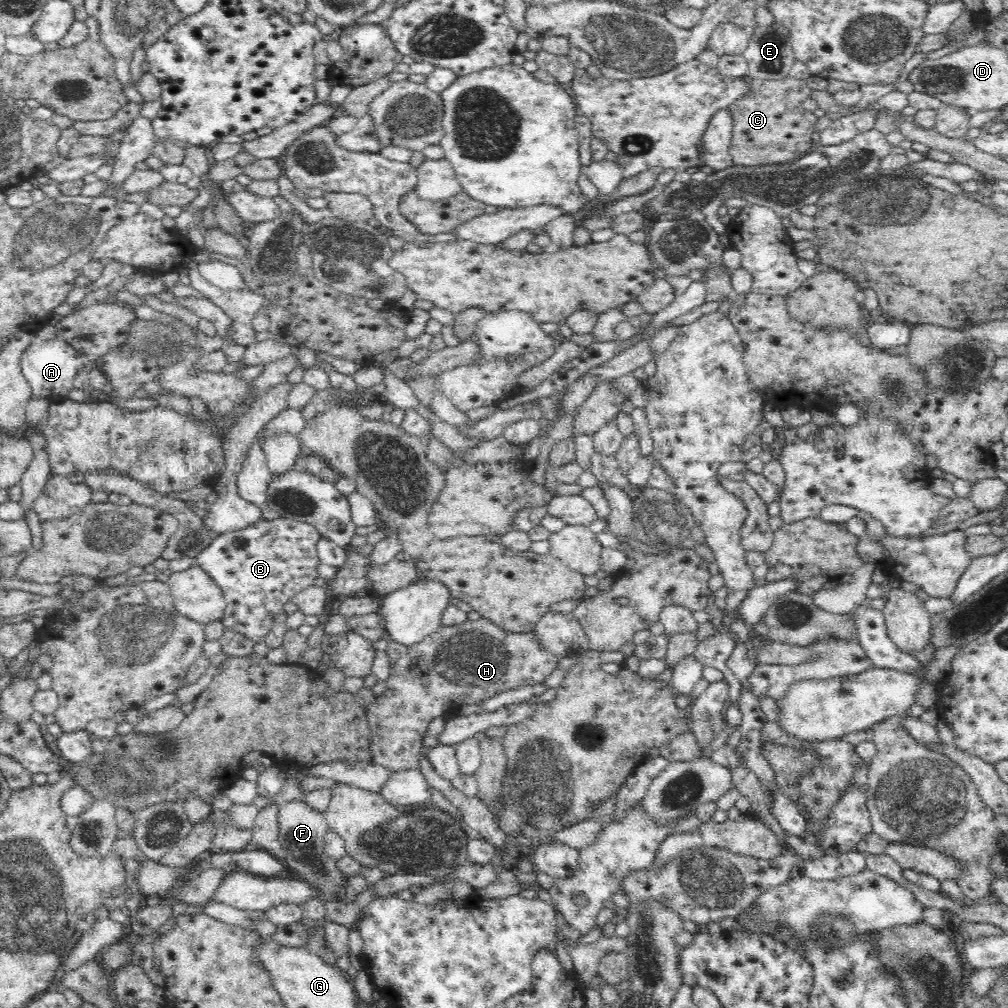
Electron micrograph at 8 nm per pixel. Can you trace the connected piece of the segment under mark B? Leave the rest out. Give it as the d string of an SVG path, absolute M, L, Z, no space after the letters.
M286 517L262 519L248 528L218 534L197 559L222 588L227 604L222 618L224 628L242 633L255 643L264 640L284 604L319 577L317 544L321 537L312 524Z

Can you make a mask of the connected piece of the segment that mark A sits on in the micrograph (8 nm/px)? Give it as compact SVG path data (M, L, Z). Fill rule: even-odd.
M61 337L39 340L30 343L20 357L21 371L28 379L32 394L48 398L48 396L66 396L74 389L74 380L80 372L96 368L95 362L84 353L76 350Z

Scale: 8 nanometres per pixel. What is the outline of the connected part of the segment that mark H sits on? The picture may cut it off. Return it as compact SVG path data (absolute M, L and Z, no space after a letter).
M479 618L477 620L471 621L466 619L466 622L460 623L454 626L444 626L440 625L432 634L429 634L426 638L423 638L420 642L417 642L412 646L404 646L390 640L386 647L386 655L388 655L388 664L390 666L390 676L386 681L386 686L388 689L378 698L367 710L367 720L369 723L369 728L372 732L371 751L373 756L373 762L389 768L391 771L399 771L402 769L416 768L418 769L417 760L419 759L419 754L426 750L423 744L423 737L427 733L429 722L438 717L442 717L444 712L458 712L464 704L478 704L478 702L486 701L500 694L500 692L508 692L513 689L517 689L522 686L527 685L537 685L543 684L545 679L550 676L556 669L559 668L560 657L554 656L546 651L540 649L540 645L537 644L536 637L533 636L533 632L526 633L512 633L506 632L501 626L496 625L492 621L486 618Z

